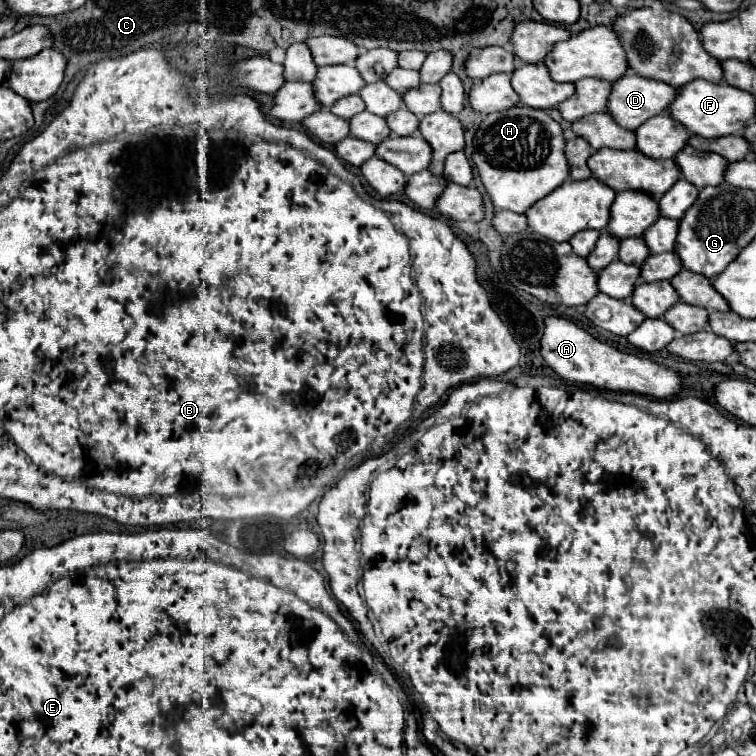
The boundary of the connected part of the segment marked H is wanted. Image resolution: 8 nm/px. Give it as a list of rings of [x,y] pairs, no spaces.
[[[516,105],[506,111],[490,113],[484,117],[482,125],[474,135],[474,163],[480,171],[482,183],[496,209],[510,209],[516,213],[526,213],[536,201],[544,199],[556,187],[560,187],[570,177],[570,163],[566,163],[566,139],[560,125],[544,111],[530,109],[526,105]]]

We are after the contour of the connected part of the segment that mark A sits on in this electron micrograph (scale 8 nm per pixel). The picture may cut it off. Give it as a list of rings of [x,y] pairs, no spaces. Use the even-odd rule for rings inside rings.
[[[546,317],[544,319],[544,335],[540,339],[540,355],[546,365],[562,379],[574,383],[588,383],[600,389],[610,391],[632,391],[640,395],[650,395],[656,399],[670,399],[676,397],[684,385],[684,379],[650,359],[640,359],[630,353],[622,353],[598,339],[594,339],[588,331],[572,323],[564,317]]]

